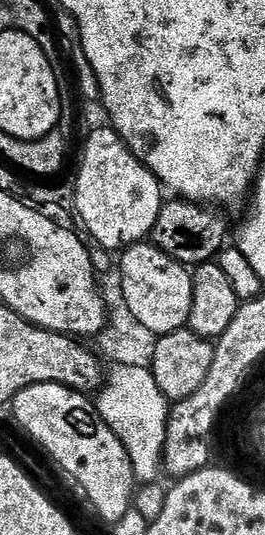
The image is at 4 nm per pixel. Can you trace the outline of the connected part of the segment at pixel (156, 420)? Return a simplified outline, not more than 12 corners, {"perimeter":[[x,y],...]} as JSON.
{"perimeter":[[115,365],[98,414],[142,482],[164,470],[171,403],[144,367]]}

